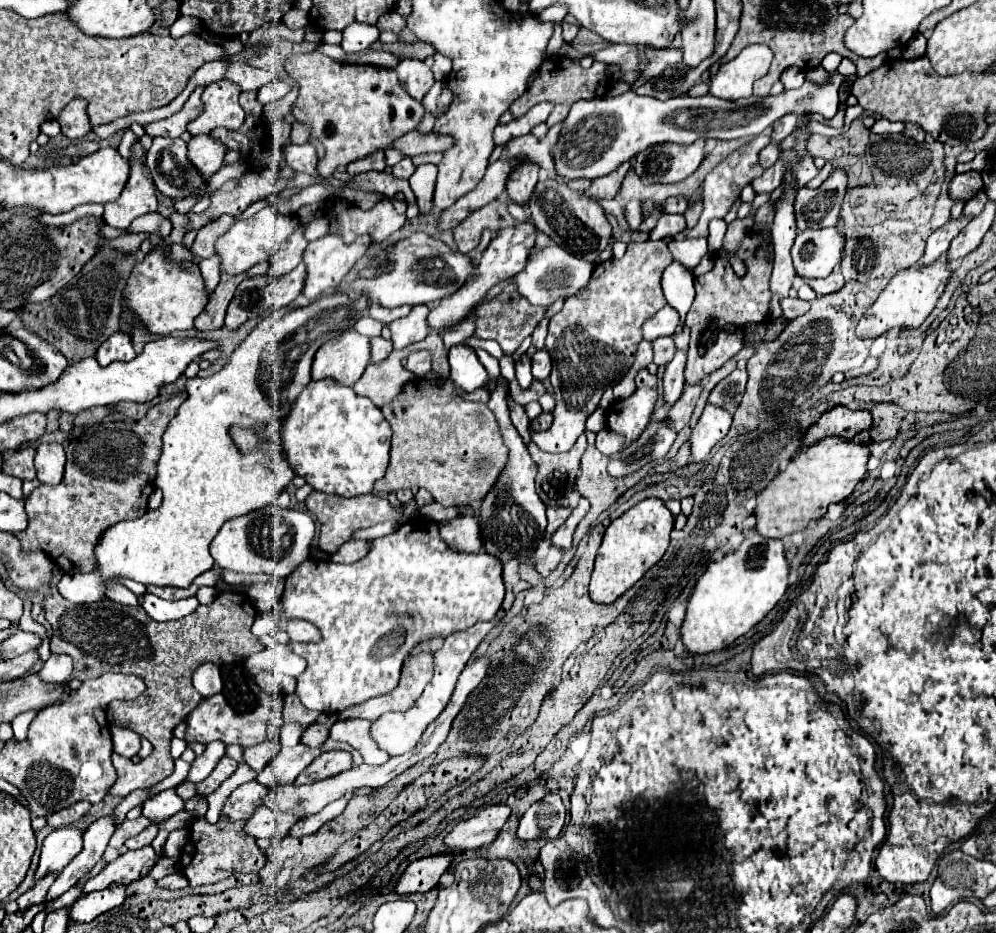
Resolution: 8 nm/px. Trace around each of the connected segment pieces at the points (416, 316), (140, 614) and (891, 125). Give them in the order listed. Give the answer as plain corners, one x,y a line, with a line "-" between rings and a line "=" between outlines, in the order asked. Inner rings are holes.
420,304
416,308
412,308
406,318
400,318
400,320
394,320
392,324
388,324
388,328
392,332
394,348
404,348
408,344
420,342
430,334
428,332
428,312
430,312
430,306
=
52,568
52,584
50,584
50,594
44,598
44,616
52,628
50,634
50,654
68,654
74,660
74,670
68,678
68,682
72,680
86,680
86,678
96,678
100,676
100,672
122,672
122,674
136,674
144,680
146,690
142,692
140,698
132,700
132,702
122,702
116,700
110,706
112,708
124,708
127,721
135,723
135,732
142,734
146,740
150,740
150,744
154,746
152,754
138,763
132,762
131,759
124,758
116,753
112,754
112,763
120,774
116,784
110,788
110,794
114,796
128,796
132,790
140,790
140,788
150,788
154,784
158,784
160,780
164,780
166,776
172,774
174,770
174,760
170,758
170,742
172,742
172,730
186,722
186,716
200,704
202,696
194,690
192,686
192,672
204,664
204,662
214,662
214,664
232,664
232,662
240,662
246,660
250,654
264,650
264,646
258,642
258,638
250,632
250,626
254,622
256,610
250,604
250,600
246,600
246,594
236,594
236,592
220,592
216,596
216,600
210,606
198,606
196,612
180,618
180,620
172,620
172,622
154,622
146,616
142,606
120,606
108,598
104,598
102,602
94,602
94,604
72,604
66,598
60,596
56,584
60,580
60,568
-
110,658
134,658
134,660
124,660
124,662
112,662
=
880,118
870,130
876,132
876,134
884,134
884,132
902,132
902,130
904,130
904,124
902,124
902,122
888,122
888,120

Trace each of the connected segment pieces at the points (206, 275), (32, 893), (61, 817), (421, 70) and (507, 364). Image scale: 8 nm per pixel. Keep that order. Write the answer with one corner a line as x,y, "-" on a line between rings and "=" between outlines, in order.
214,254
208,260
200,260
198,268
200,268
200,274
202,274
204,284
206,284
206,294
210,296
214,292
216,284
220,282
220,258
=
48,874
48,876
44,876
44,878
40,878
34,888
30,888
28,892
24,892
24,894
16,900
18,906
20,906
20,910
26,910
26,908
32,906
32,904
42,904
48,888
50,888
52,882
54,882
54,878
56,878
56,874
=
76,802
76,804
72,804
72,806
68,806
68,808
52,814
52,816
48,816
46,822
48,822
48,826
52,826
52,828
70,826
70,824
78,822
88,810
90,810
90,804
88,804
88,802
=
414,58
400,60
400,64
396,66
396,74
398,74
398,80
404,86
404,90
410,92
410,96
418,102
422,102
428,88
432,88
432,84
434,84
432,70
424,62
414,60
=
504,356
499,360
501,375
506,378
507,381
515,379
515,367
511,356

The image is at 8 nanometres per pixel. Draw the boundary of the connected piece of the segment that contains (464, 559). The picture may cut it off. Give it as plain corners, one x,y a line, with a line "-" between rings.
414,518
414,522
416,526
404,524
396,532
372,540
372,550
354,564
306,560
286,578
284,614
288,618
312,622
322,634
322,640
316,644
288,644
294,654
308,662
306,670
296,678
296,696
308,710
336,714
394,690
404,658
418,642
468,630
476,622
492,620
500,610
504,600
500,560
482,552
456,552
440,540
438,524
434,520

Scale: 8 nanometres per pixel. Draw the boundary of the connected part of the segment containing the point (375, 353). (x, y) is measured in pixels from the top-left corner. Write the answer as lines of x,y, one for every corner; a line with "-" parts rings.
376,336
376,338
370,340
370,348
372,348
372,352
370,352
372,360
370,362
372,364
378,364
378,362
386,360
388,354
392,352
392,342
390,340
384,340
382,336

